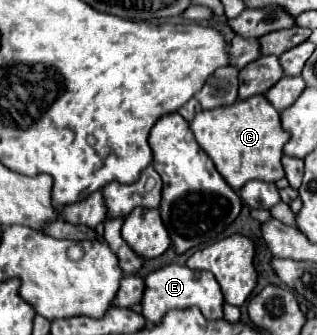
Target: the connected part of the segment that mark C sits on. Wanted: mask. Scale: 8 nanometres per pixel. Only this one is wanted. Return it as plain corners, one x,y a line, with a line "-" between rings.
264,95
236,101
228,107
200,111
192,119
190,129
198,145
214,161
218,173
234,191
240,191
252,179
276,183
284,177
280,159
282,147
290,139
290,135
280,127
280,115
272,109

